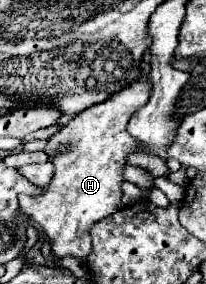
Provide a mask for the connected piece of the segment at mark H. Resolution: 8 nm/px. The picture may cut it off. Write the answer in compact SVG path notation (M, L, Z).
M141 75L109 99L75 115L47 141L45 153L55 165L55 177L43 195L19 195L19 205L21 211L51 239L51 251L59 259L67 255L85 259L91 253L91 227L123 207L123 167L131 153L143 149L143 145L129 135L127 123L131 115L149 101L149 93L151 81L147 75Z

